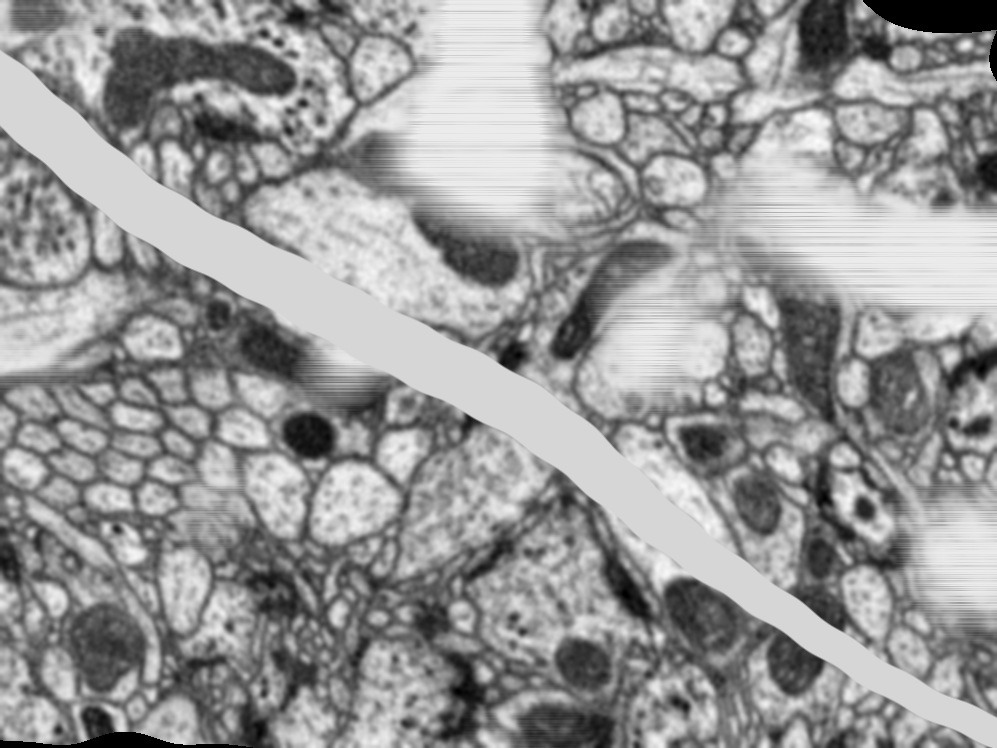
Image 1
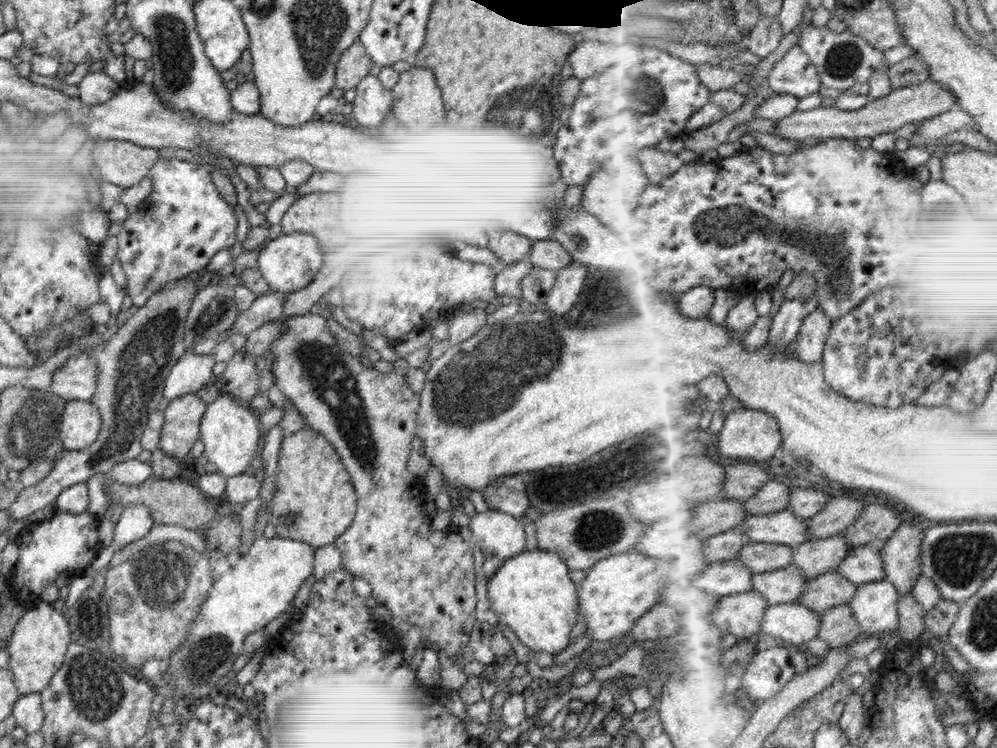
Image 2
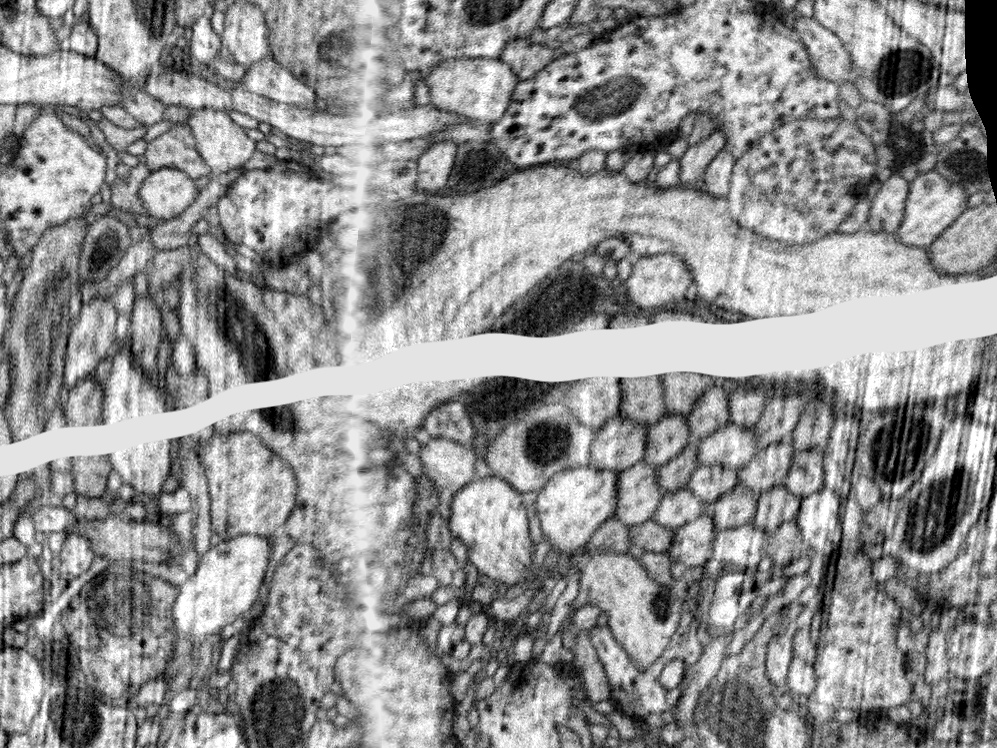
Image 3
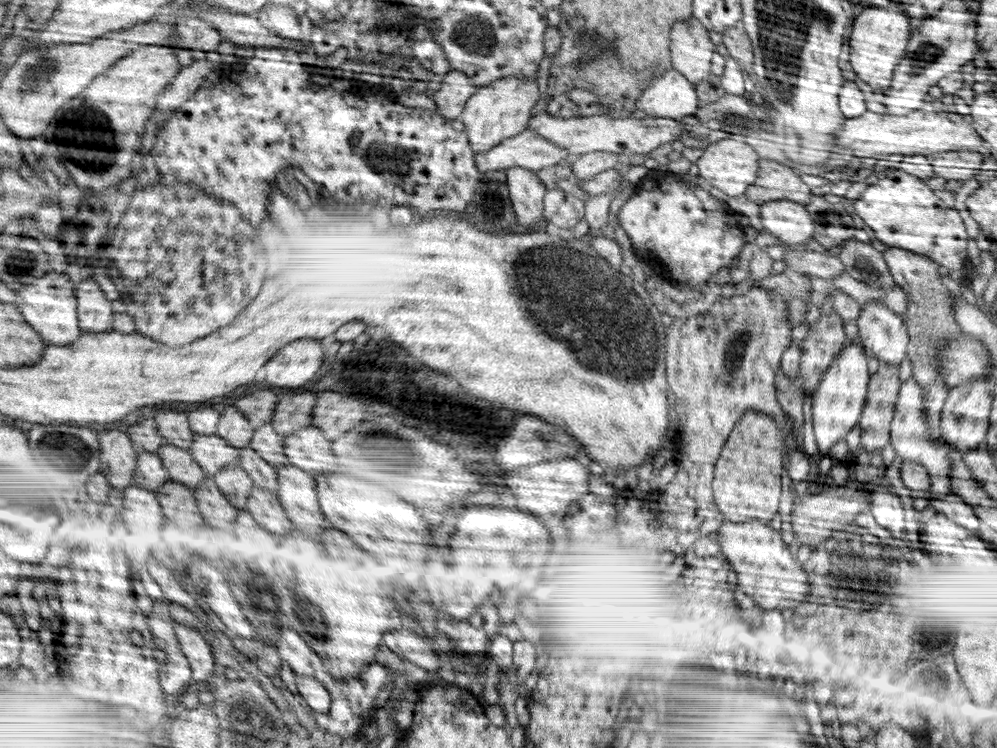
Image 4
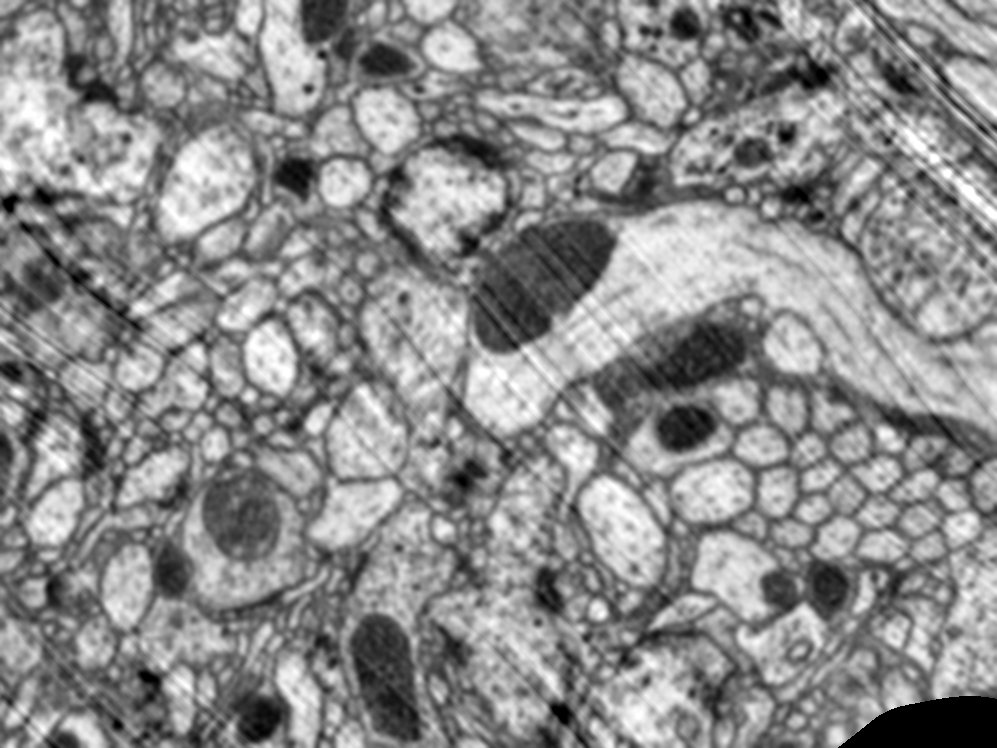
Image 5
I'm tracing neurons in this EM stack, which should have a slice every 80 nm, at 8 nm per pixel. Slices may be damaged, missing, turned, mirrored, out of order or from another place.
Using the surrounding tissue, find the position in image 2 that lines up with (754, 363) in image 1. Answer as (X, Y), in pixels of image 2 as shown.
(182, 441)

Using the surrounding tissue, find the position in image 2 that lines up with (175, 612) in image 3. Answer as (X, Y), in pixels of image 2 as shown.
(215, 598)

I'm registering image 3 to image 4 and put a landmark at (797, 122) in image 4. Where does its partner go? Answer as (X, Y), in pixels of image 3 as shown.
(138, 72)

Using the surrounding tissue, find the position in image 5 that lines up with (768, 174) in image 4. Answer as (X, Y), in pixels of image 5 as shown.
(349, 126)

